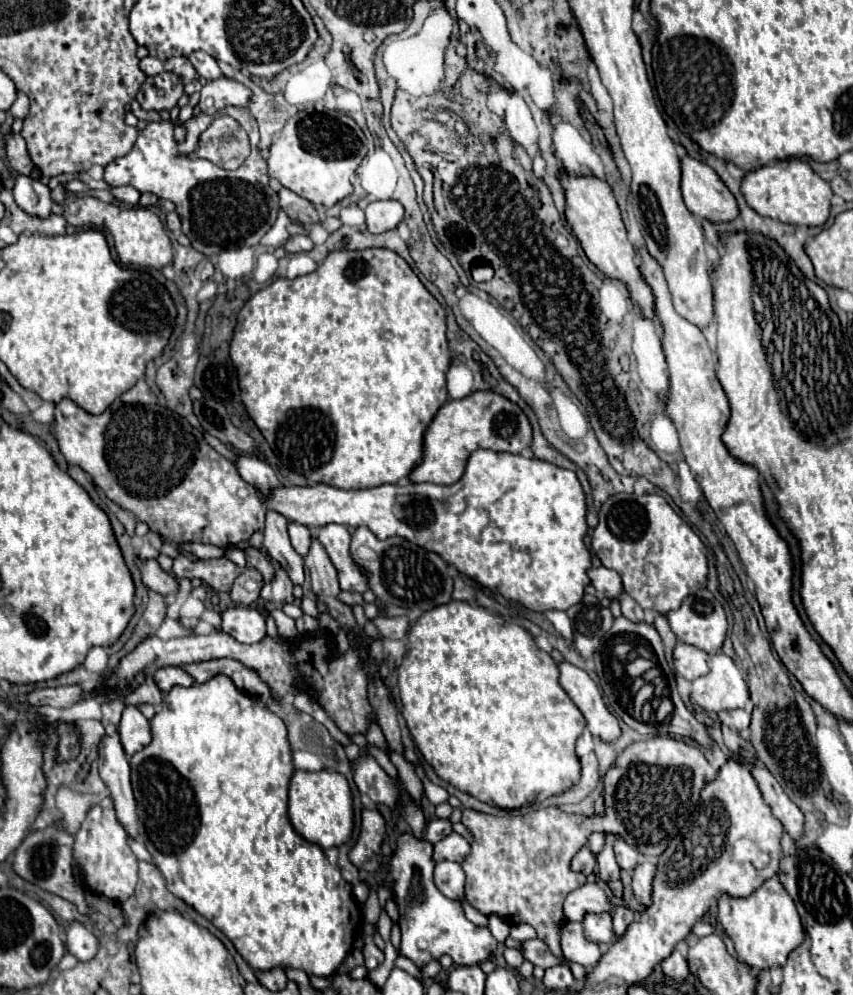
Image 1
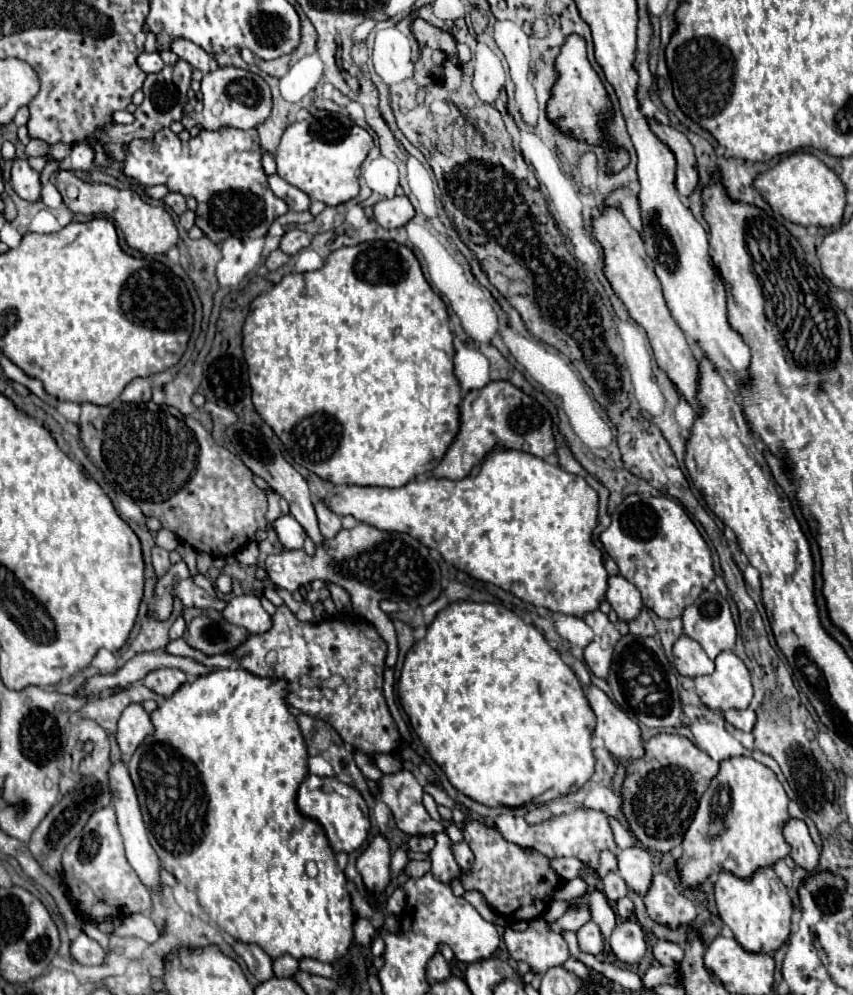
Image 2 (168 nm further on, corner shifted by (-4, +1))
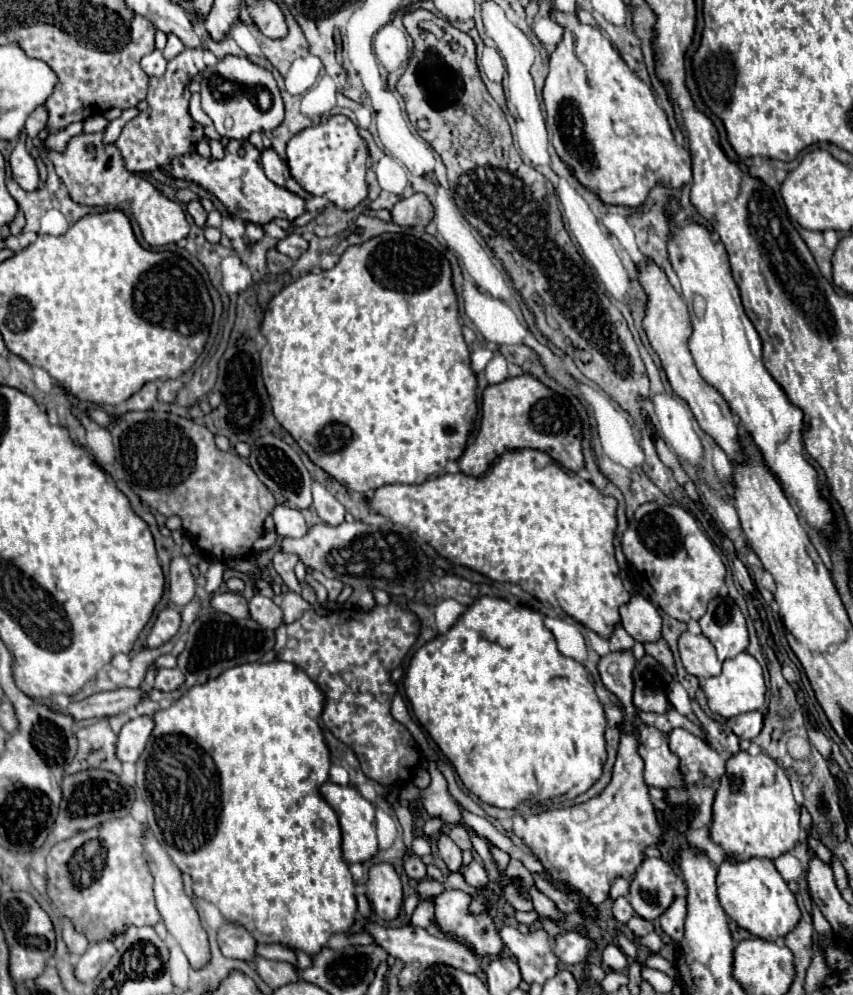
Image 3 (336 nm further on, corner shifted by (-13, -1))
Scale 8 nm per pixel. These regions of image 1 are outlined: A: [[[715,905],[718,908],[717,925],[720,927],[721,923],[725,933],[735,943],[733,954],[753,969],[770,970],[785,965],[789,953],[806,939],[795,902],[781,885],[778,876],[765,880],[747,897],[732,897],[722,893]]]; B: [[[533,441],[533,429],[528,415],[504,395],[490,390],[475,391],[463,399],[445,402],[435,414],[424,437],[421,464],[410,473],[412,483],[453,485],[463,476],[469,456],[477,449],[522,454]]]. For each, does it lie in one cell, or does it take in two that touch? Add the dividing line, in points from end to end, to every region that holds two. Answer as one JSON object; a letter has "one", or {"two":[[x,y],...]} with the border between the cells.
{"A":"one","B":"one"}

